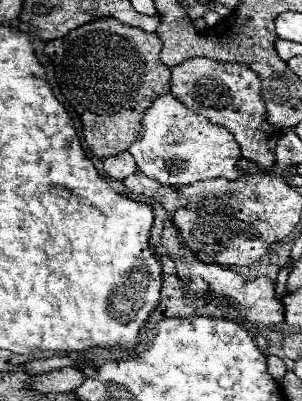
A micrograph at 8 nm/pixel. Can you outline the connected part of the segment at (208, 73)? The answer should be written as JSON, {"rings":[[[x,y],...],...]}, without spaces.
{"rings":[[[205,57],[187,59],[171,69],[171,93],[191,111],[201,113],[209,123],[225,127],[233,133],[241,145],[241,155],[257,163],[265,171],[275,167],[275,147],[281,137],[279,129],[273,129],[265,121],[265,105],[259,95],[259,77],[245,65],[225,65]]]}

